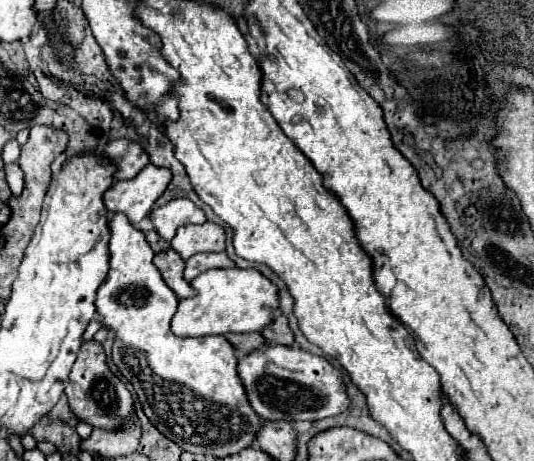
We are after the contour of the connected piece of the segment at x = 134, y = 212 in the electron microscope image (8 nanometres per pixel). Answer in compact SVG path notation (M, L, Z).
M150 163L134 179L116 181L104 193L104 205L110 213L124 213L132 225L138 225L138 221L150 213L154 201L166 191L170 181L170 169Z

